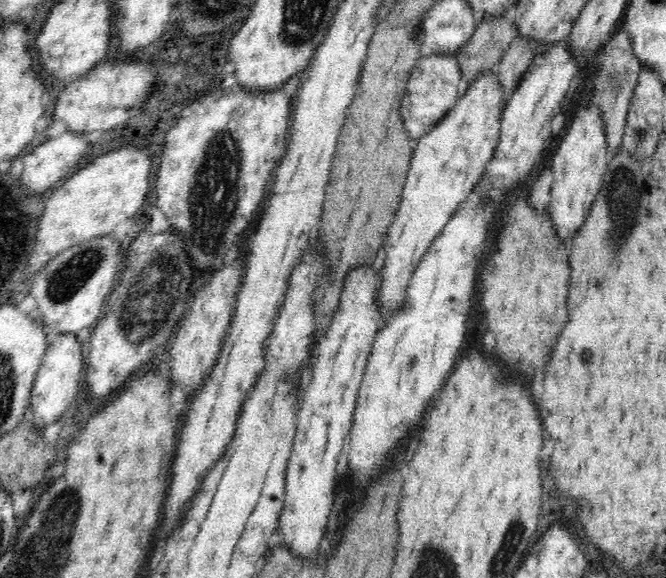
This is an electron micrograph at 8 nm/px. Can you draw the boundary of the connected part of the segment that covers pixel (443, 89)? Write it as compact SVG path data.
M436 53L421 57L411 70L400 115L410 138L416 142L423 137L457 103L458 86L462 80L460 63L453 53Z

